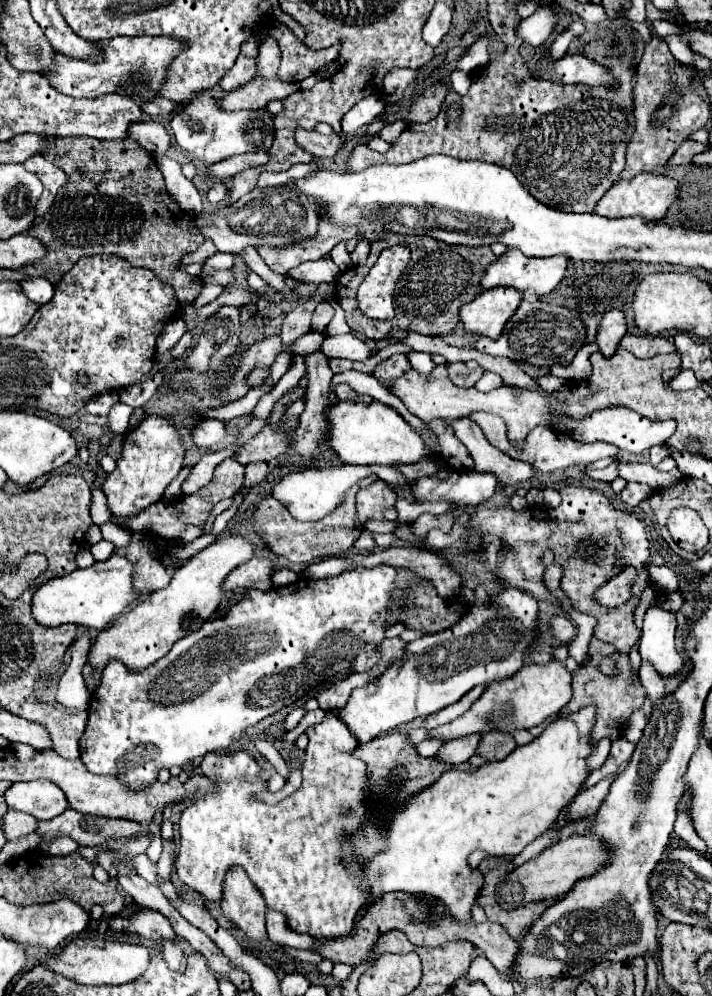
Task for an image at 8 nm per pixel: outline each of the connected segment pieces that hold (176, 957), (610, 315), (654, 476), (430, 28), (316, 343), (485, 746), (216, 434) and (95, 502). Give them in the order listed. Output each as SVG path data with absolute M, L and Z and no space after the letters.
M164 939L162 941L162 954L164 954L164 960L168 962L170 970L180 970L180 964L184 960L180 946L176 946L172 940Z
M610 310L602 316L600 330L596 336L596 342L600 346L600 352L604 356L612 356L618 348L618 342L626 334L626 318L620 310Z
M630 462L630 464L620 464L620 478L624 478L626 482L644 482L652 490L658 490L676 484L682 478L682 474L678 468L670 472L660 472L652 468L652 464L648 462Z
M436 2L428 22L424 24L424 42L428 42L430 46L438 46L444 34L450 30L450 22L452 22L450 8L444 2Z
M308 332L308 334L300 336L300 338L296 338L288 346L288 354L290 354L290 358L296 358L296 356L304 356L304 354L316 352L316 350L320 350L322 340L324 340L324 336L320 332Z
M496 730L496 732L488 732L482 736L480 746L478 746L478 754L482 758L486 758L488 762L494 762L494 760L502 760L504 756L508 756L514 748L516 748L514 738L510 734Z
M204 418L192 428L190 436L200 448L216 448L216 444L224 438L224 422Z
M100 488L92 490L92 520L94 520L94 524L104 524L104 522L112 520L112 514L106 506L104 492Z

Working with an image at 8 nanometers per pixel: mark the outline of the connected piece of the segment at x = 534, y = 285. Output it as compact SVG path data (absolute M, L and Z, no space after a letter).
M508 250L502 256L498 256L498 260L494 264L490 264L480 280L480 286L484 290L488 288L496 288L496 286L510 286L516 288L520 292L524 290L534 290L538 296L542 294L550 294L560 280L564 278L566 272L566 262L568 258L564 256L552 256L552 258L528 258L524 254L520 254L520 250Z

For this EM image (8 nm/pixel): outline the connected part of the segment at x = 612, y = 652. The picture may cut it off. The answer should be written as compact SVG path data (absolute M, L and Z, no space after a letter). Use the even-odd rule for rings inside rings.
M592 638L590 640L590 646L588 646L588 658L584 664L576 666L576 670L572 672L572 700L564 706L564 710L560 712L562 716L566 714L572 714L574 710L580 710L584 708L586 704L594 704L598 710L596 710L596 724L594 724L594 740L600 740L600 738L610 738L612 732L614 732L614 738L622 736L622 728L624 728L624 722L630 718L630 714L634 710L638 710L646 700L646 692L644 692L644 686L640 684L640 678L632 678L632 664L630 664L630 658L626 654L620 654L616 650L616 646L612 644L604 644L600 642L598 638ZM604 656L612 656L616 658L618 662L618 668L620 668L620 674L614 676L614 678L608 678L604 674L598 672L598 664Z

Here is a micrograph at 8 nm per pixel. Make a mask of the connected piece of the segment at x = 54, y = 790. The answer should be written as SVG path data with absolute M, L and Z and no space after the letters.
M48 780L16 782L6 790L6 802L10 808L32 814L38 820L50 820L68 808L64 792Z

